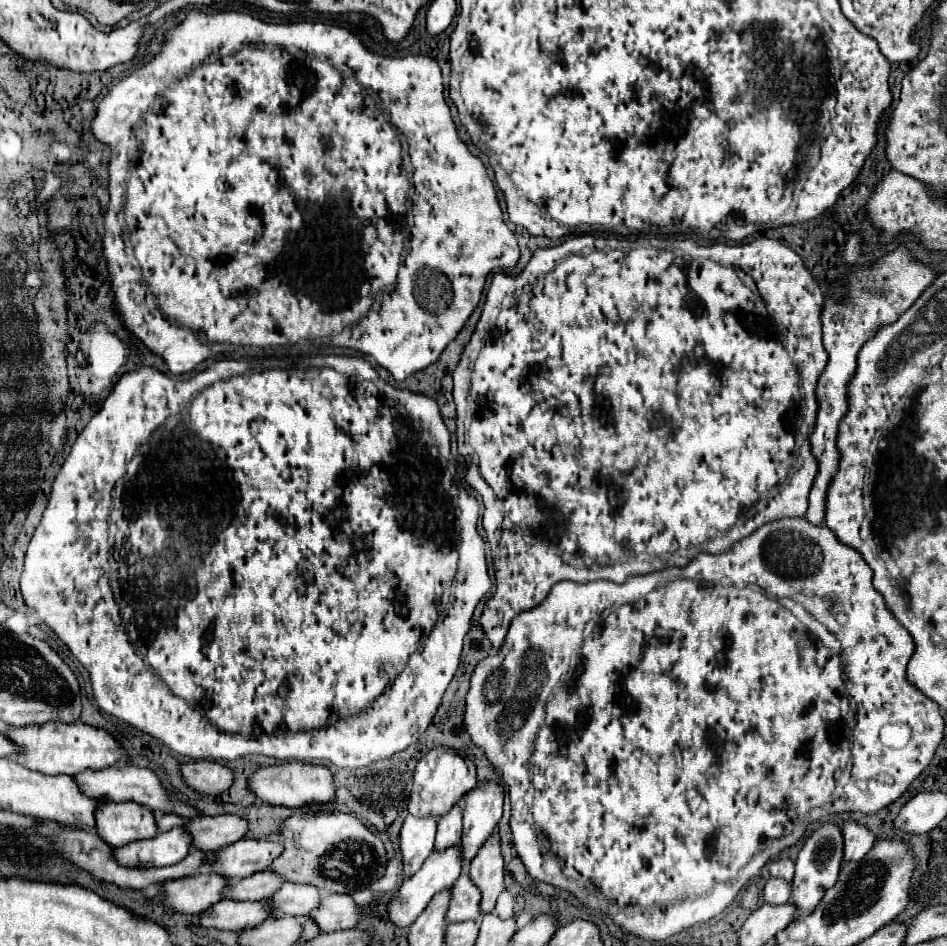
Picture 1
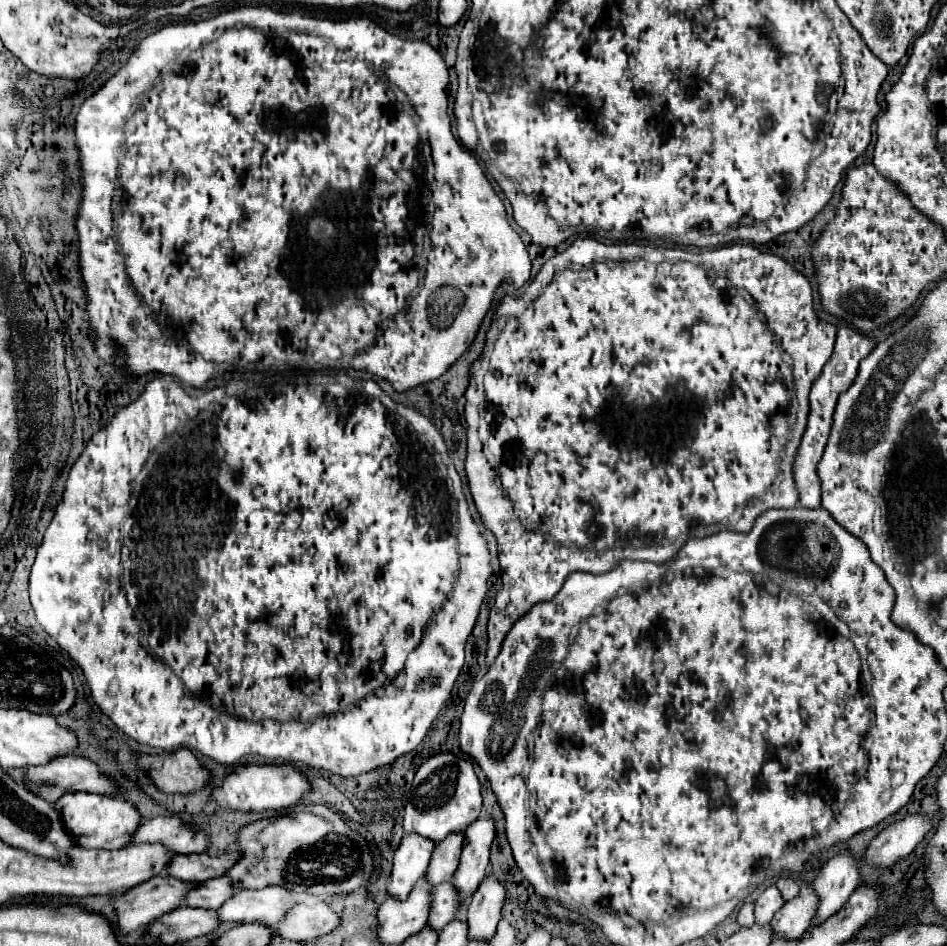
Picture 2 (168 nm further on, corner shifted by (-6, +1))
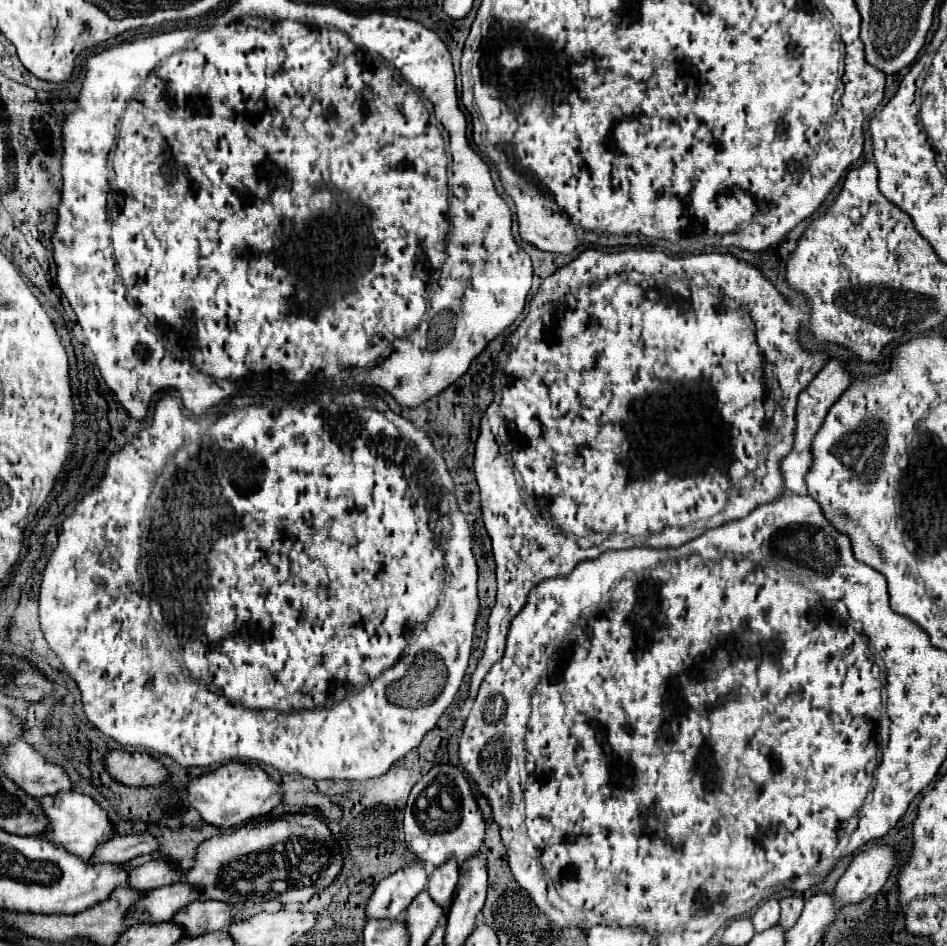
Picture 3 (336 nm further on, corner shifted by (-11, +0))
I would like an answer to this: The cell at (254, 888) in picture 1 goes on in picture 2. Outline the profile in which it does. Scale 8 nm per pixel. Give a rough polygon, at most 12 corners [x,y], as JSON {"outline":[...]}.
{"outline":[[227,876],[187,892],[187,906],[217,910],[235,888]]}

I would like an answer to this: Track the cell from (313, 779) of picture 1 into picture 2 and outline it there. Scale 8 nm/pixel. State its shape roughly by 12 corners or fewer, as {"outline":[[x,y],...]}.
{"outline":[[239,764],[213,790],[219,808],[295,804],[309,780],[293,766]]}

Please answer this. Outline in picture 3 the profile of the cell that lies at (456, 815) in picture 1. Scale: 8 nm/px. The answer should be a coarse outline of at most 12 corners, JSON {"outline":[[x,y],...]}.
{"outline":[[446,861],[432,871],[428,891],[448,907],[458,883],[458,865]]}

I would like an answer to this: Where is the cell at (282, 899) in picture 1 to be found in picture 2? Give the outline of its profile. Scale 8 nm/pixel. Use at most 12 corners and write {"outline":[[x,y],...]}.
{"outline":[[273,886],[241,890],[217,910],[221,922],[273,926],[293,902]]}

